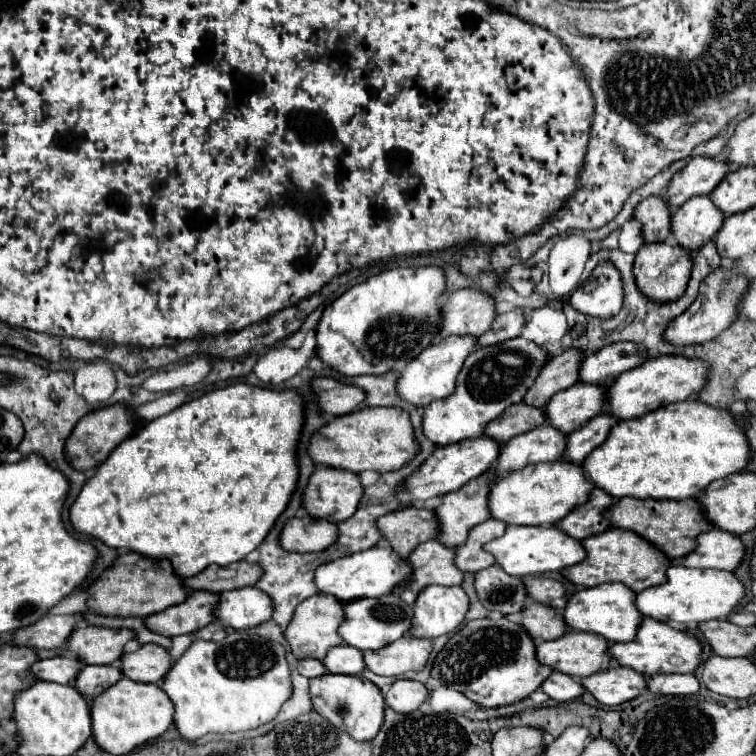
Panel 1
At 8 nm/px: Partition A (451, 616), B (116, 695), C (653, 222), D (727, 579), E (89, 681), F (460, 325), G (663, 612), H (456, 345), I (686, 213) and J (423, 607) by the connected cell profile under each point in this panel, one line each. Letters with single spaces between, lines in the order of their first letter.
A J
B
C
D G
E
F
H
I

